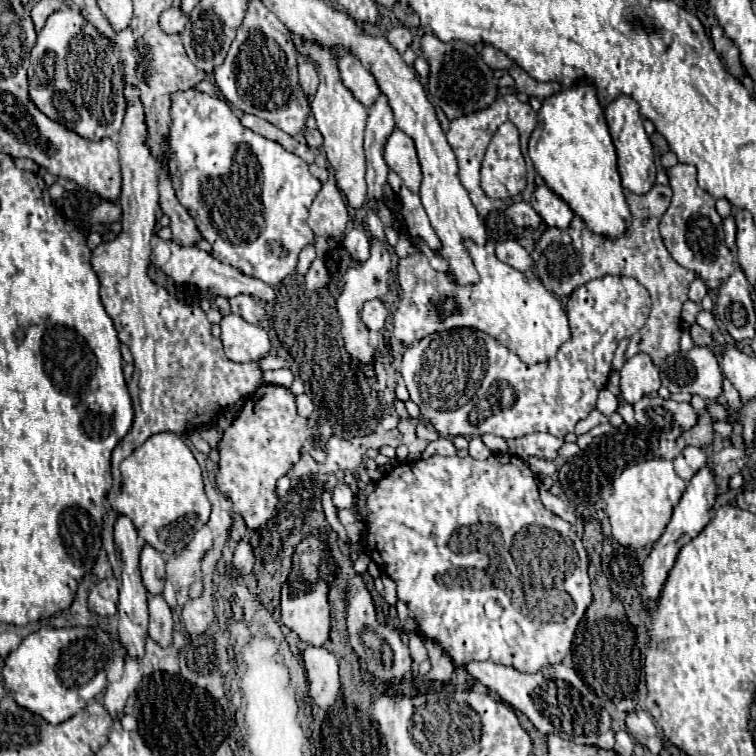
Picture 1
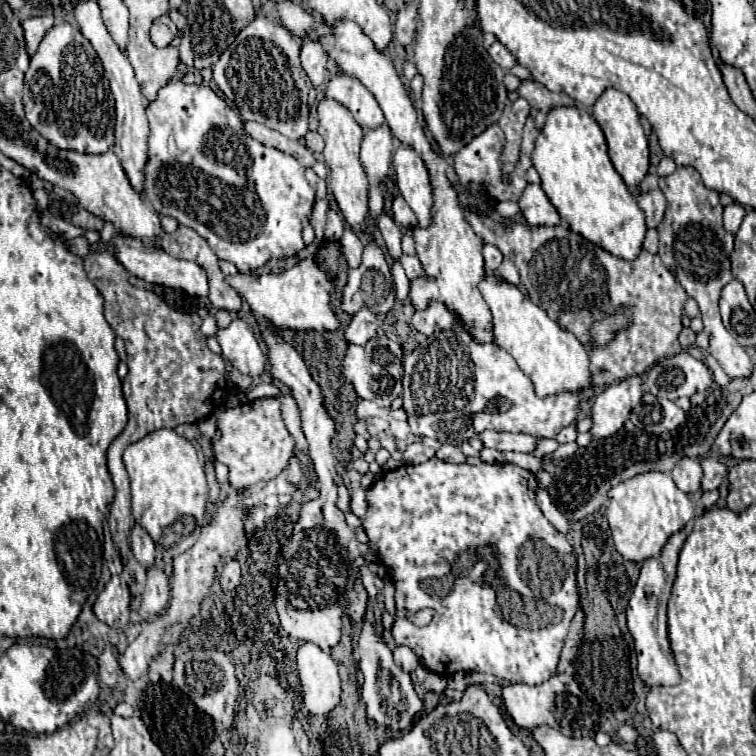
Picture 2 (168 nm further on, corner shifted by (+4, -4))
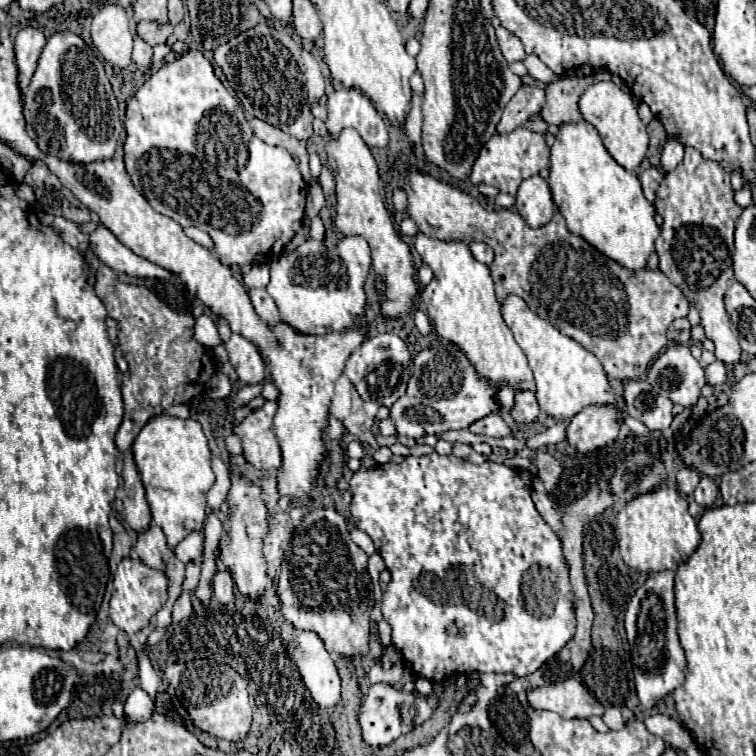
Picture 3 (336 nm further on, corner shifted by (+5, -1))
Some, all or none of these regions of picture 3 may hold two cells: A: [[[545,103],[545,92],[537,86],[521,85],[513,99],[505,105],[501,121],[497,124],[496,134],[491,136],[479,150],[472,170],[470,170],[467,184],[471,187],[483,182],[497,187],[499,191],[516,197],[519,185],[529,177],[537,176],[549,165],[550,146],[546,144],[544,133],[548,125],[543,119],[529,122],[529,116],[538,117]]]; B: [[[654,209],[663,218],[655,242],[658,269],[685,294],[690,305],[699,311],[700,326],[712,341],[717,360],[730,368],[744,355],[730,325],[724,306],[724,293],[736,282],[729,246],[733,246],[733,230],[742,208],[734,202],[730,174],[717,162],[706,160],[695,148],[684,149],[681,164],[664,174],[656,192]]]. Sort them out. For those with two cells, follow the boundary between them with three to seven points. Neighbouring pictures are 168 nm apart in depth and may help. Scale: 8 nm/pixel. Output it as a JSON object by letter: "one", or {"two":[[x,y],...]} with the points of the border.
{"A":{"two":[[496,133],[507,132],[521,125],[529,126],[537,132],[543,133]]},"B":"one"}

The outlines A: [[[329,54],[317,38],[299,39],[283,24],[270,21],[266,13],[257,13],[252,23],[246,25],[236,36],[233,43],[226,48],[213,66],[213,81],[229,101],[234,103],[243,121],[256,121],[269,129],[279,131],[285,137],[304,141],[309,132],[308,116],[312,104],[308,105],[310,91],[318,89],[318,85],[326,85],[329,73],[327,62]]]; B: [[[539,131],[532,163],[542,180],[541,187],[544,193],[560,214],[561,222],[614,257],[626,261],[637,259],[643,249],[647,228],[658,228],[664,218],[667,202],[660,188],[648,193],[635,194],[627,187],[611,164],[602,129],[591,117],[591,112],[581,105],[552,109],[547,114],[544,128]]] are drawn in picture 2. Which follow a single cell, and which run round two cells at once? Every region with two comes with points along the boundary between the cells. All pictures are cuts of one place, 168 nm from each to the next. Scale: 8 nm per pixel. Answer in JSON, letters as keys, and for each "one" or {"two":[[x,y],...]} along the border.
{"A":{"two":[[302,39],[300,42],[299,59],[314,89]]},"B":{"two":[[635,194],[634,198],[645,216],[647,227]]}}

